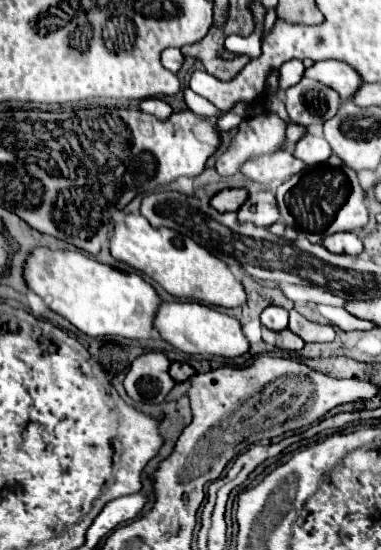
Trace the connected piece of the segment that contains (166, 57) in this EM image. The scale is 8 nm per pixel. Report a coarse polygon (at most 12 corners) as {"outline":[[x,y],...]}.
{"outline":[[165,48],[161,62],[167,70],[177,72],[183,64],[179,48]]}

